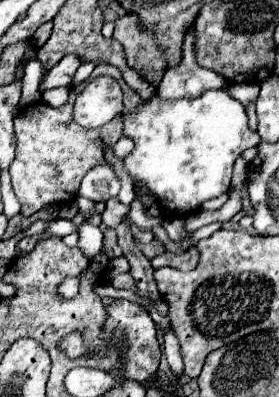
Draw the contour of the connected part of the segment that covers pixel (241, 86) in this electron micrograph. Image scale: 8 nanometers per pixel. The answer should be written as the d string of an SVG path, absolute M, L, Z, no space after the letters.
M232 83L230 87L226 87L226 91L238 99L242 105L250 103L250 101L256 101L256 95L260 91L260 85L258 83Z

